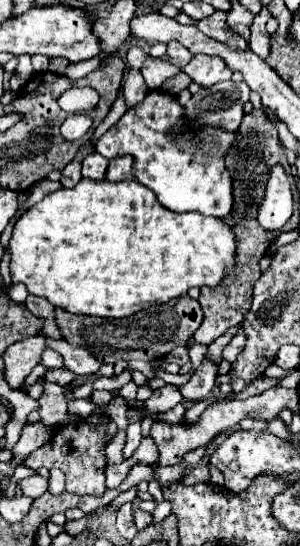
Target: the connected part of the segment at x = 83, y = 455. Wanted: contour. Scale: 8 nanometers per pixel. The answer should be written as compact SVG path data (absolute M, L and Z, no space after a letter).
M88 420L84 422L74 422L68 426L62 426L56 434L58 438L64 438L64 444L56 444L54 440L48 440L44 446L36 448L32 454L28 454L28 458L24 458L24 466L30 470L38 470L38 468L62 468L62 472L66 474L66 490L76 494L76 496L102 496L104 494L104 480L106 480L106 446L110 442L110 438L118 432L118 426L108 420L102 424L90 424Z

